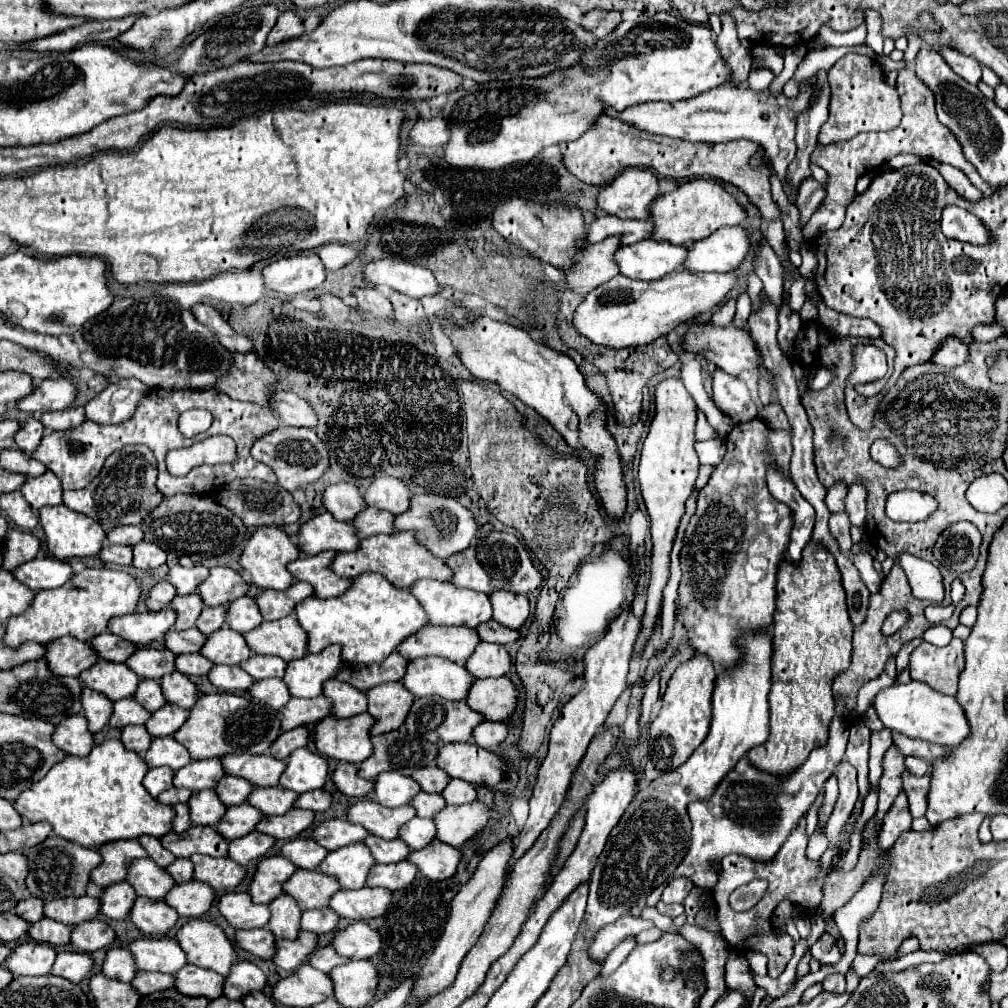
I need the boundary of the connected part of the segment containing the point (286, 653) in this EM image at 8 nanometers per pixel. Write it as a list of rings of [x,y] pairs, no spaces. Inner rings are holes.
[[[295,614],[275,622],[263,622],[259,628],[247,632],[245,640],[255,654],[271,654],[287,662],[307,654],[305,630],[297,624]]]

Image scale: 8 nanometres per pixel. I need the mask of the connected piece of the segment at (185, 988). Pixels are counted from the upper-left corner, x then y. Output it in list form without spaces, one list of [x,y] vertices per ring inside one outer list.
[[[193,964],[183,966],[177,974],[177,990],[185,996],[205,996],[209,1000],[215,1000],[221,996],[221,988],[225,984],[225,976],[205,970]]]

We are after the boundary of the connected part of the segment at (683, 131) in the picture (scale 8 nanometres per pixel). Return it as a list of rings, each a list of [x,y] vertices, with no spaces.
[[[725,82],[701,96],[681,100],[681,102],[647,102],[637,104],[633,108],[627,108],[625,112],[613,112],[607,110],[609,116],[625,120],[629,124],[635,124],[637,128],[661,134],[669,138],[681,138],[689,142],[729,142],[729,140],[751,140],[755,144],[765,146],[767,158],[773,164],[779,180],[785,184],[785,172],[787,166],[793,162],[797,154],[795,146],[795,118],[801,110],[807,108],[813,94],[813,82],[803,82],[801,92],[795,100],[787,100],[783,94],[777,98],[771,98],[769,90],[755,92],[751,88],[743,88],[735,82]]]

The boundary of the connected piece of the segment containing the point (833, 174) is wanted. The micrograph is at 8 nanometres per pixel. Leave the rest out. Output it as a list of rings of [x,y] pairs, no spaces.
[[[911,68],[899,70],[897,92],[901,96],[901,108],[903,108],[903,120],[897,128],[887,130],[887,132],[857,134],[855,138],[845,140],[845,142],[835,142],[835,144],[829,144],[829,146],[817,146],[817,150],[813,152],[813,162],[819,164],[829,174],[829,182],[825,184],[825,194],[827,194],[825,200],[821,202],[817,212],[811,216],[811,220],[803,228],[805,240],[813,240],[827,230],[839,228],[843,224],[847,206],[855,198],[853,192],[855,192],[857,178],[879,168],[879,166],[883,166],[895,154],[909,152],[909,154],[915,154],[915,156],[921,156],[921,158],[947,162],[951,166],[961,168],[967,174],[967,178],[983,192],[983,196],[989,196],[989,194],[995,192],[995,188],[989,188],[989,184],[983,184],[983,180],[981,180],[981,176],[977,176],[977,170],[973,168],[973,164],[969,164],[969,160],[965,160],[965,154],[961,152],[961,144],[957,144],[957,138],[953,136],[953,132],[949,132],[949,128],[945,128],[937,120],[933,92],[915,76],[915,72]]]

